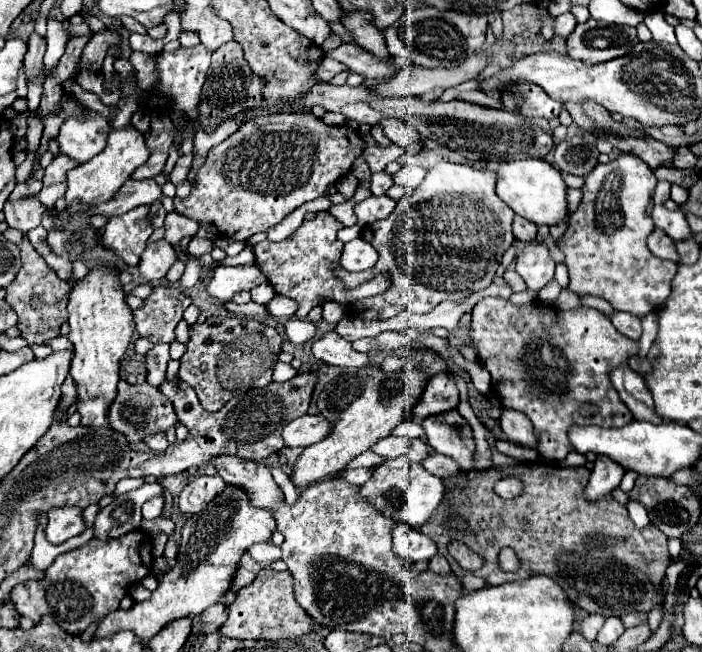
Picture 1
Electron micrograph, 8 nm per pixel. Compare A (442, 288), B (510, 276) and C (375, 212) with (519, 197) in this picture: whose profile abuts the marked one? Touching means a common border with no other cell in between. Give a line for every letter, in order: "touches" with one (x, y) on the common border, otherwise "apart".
A: touches (499, 196)
B: apart
C: apart

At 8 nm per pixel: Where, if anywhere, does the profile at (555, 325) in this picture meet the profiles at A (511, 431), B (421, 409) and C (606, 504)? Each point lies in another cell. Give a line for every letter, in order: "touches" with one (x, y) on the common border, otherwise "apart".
A: touches (529, 419)
B: apart
C: touches (549, 461)

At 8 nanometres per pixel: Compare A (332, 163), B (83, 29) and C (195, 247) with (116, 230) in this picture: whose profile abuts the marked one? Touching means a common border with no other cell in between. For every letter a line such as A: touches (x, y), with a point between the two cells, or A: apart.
A: apart
B: apart
C: apart

